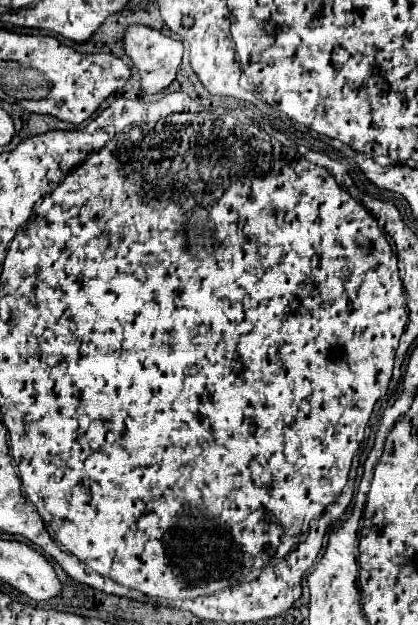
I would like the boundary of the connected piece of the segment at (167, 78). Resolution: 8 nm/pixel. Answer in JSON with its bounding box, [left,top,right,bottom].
[122,24,182,94]

